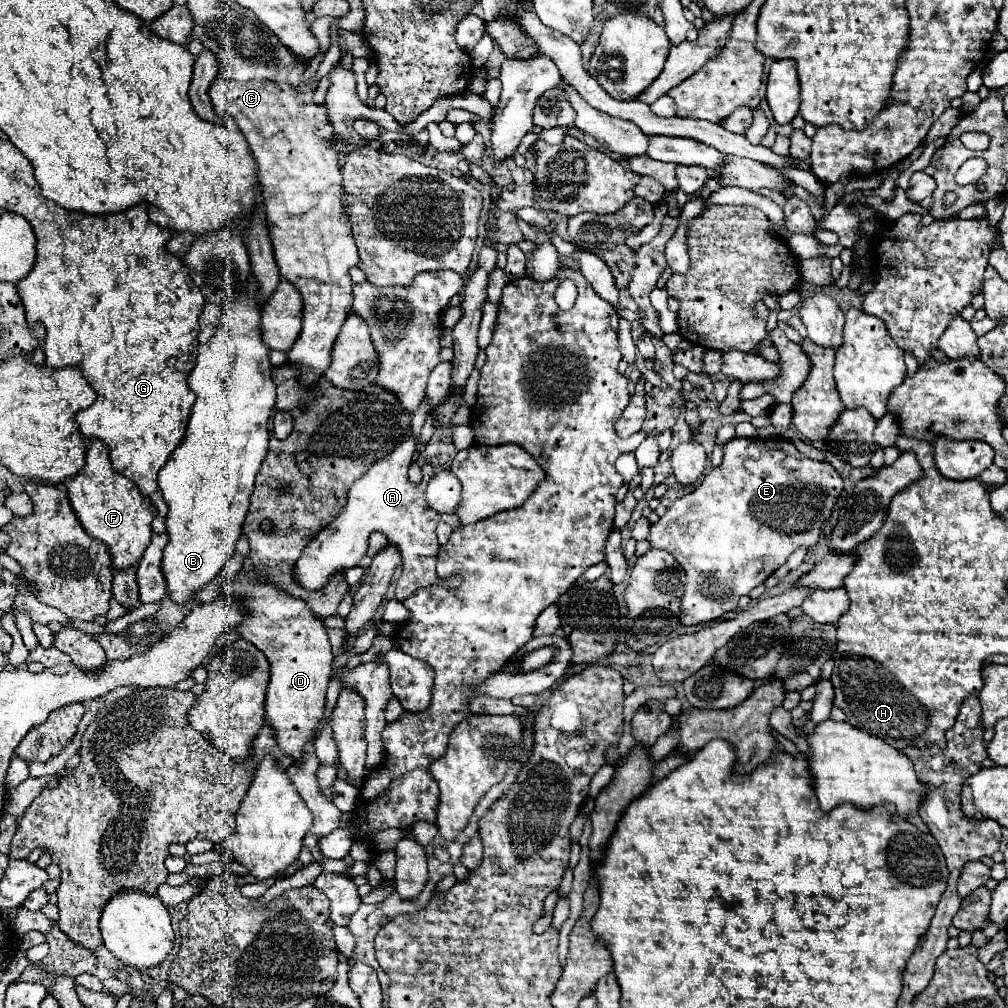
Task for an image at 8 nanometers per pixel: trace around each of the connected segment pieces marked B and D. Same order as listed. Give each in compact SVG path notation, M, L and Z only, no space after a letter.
M249 282L245 294L227 300L225 314L219 320L219 330L207 344L199 346L199 356L189 376L189 388L195 392L197 402L191 410L185 438L159 472L159 488L169 506L165 518L169 542L163 550L163 576L169 598L177 604L195 602L195 594L215 580L217 572L235 552L235 544L241 536L241 526L249 508L255 476L267 454L269 416L275 406L275 384L271 380L273 366L269 362L269 348L261 340L259 312L257 282Z
M239 572L233 586L223 584L223 590L225 596L231 596L231 600L243 600L249 610L247 620L237 626L237 632L257 646L271 664L265 722L273 730L279 750L297 764L303 760L305 744L317 740L315 730L325 712L325 694L333 668L333 652L327 630L303 600L293 598L267 582L259 582L253 572Z

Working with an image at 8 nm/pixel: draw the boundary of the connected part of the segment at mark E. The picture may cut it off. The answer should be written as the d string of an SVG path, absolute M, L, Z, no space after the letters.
M773 436L773 438L733 438L723 446L723 464L719 468L713 468L709 474L703 476L701 484L695 486L689 494L681 496L679 500L675 500L667 512L659 518L657 524L651 526L651 534L649 534L649 542L653 548L663 548L667 552L671 552L675 556L675 560L681 564L681 568L685 570L685 594L683 594L683 604L681 604L681 624L691 626L691 624L699 624L699 622L707 622L707 620L715 620L721 618L725 612L731 612L737 608L737 602L741 596L749 594L755 586L759 586L761 582L765 582L779 566L783 566L787 562L787 558L801 546L805 548L813 548L819 542L821 536L821 528L823 524L831 518L837 498L843 492L843 480L837 474L837 470L829 464L829 462L819 462L819 460L811 460L805 454L801 454L793 442L781 438L781 436Z

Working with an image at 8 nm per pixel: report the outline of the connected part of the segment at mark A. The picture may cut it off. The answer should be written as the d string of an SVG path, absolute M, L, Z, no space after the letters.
M407 438L391 456L377 460L349 490L349 500L343 512L323 528L301 552L295 568L293 580L305 590L321 590L329 584L335 574L345 574L349 568L359 566L359 560L367 552L367 538L371 532L384 528L384 534L395 544L402 556L401 578L398 579L395 598L407 599L415 590L438 584L447 588L457 588L462 583L459 575L441 580L436 574L439 542L436 535L439 514L431 512L421 486L413 486L407 480L407 470L411 456L415 452L415 440Z

